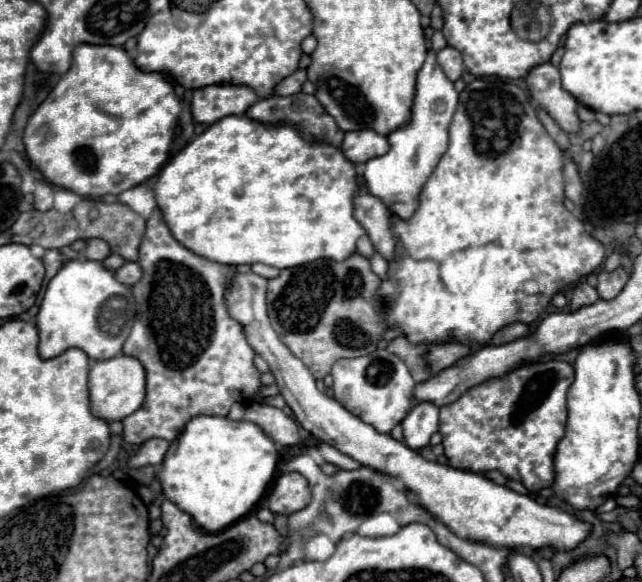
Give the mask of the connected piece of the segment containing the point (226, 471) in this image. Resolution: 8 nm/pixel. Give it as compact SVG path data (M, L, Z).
M195 416L183 428L179 438L171 442L171 448L159 470L159 482L167 500L177 504L183 512L191 514L193 520L207 532L219 532L249 514L251 508L261 500L269 482L275 476L277 458L279 452L275 448L273 438L263 432L257 424L243 420L233 422L221 416Z

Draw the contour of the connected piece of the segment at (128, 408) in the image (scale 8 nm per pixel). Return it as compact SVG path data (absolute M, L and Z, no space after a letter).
M117 354L111 360L95 362L89 372L89 398L91 398L91 410L95 416L99 416L107 422L127 418L137 408L141 408L141 404L145 400L143 364L135 356L127 356L127 354Z

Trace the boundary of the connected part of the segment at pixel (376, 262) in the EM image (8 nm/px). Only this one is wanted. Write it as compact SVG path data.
M375 254L371 260L371 268L373 268L373 272L381 278L381 280L385 280L387 278L387 268L389 268L389 264L387 264L387 260L383 258L383 256L379 256L379 254Z

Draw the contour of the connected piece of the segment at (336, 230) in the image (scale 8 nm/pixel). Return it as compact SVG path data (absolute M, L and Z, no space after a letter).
M227 116L209 126L203 134L199 134L193 142L189 142L181 152L177 152L159 172L157 184L155 184L155 198L157 206L163 212L163 218L167 220L167 226L171 228L171 234L175 240L179 240L185 248L191 252L205 256L213 262L227 264L227 266L239 266L239 264L267 264L275 266L279 270L293 268L299 264L307 264L311 260L345 260L349 254L357 252L357 240L365 234L365 228L355 220L353 212L353 196L359 192L359 172L353 162L349 162L343 152L331 144L323 142L309 142L305 140L299 130L291 124L263 124L257 120L251 120L249 116Z

